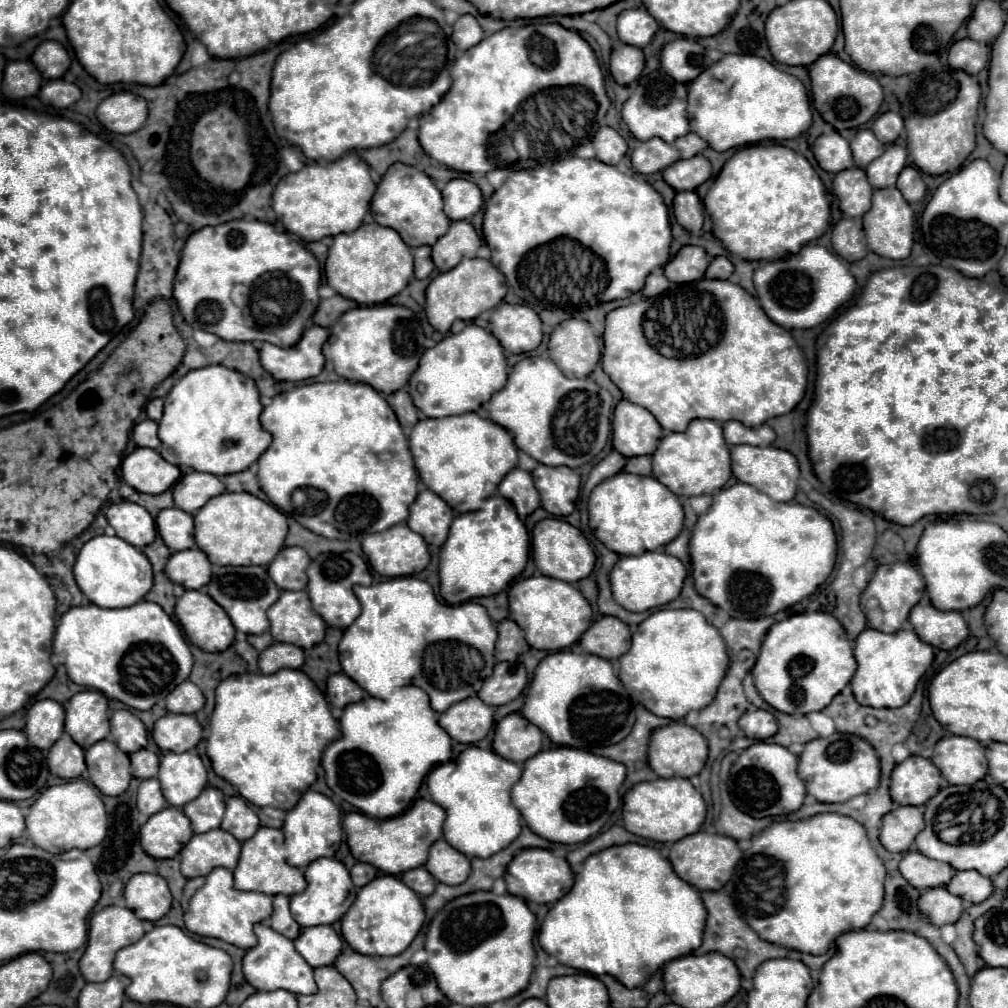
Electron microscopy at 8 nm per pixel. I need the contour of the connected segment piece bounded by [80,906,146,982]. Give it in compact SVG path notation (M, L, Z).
M106 906L100 912L96 912L90 920L90 938L88 938L88 948L84 952L84 956L80 958L80 972L86 978L86 982L94 982L94 980L108 980L114 972L114 956L120 948L124 948L126 944L134 944L144 936L144 924L142 920L138 920L134 916L134 912L130 912L128 908L120 908L120 906Z

